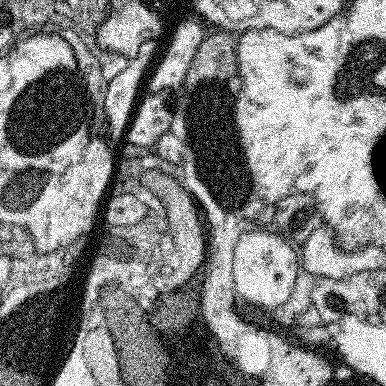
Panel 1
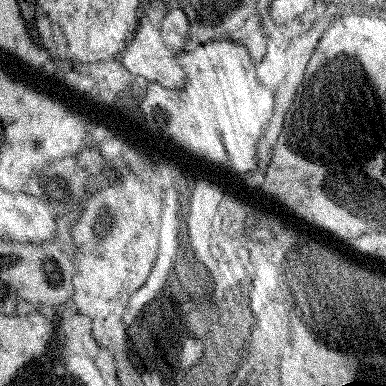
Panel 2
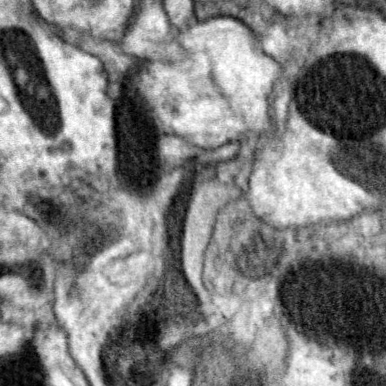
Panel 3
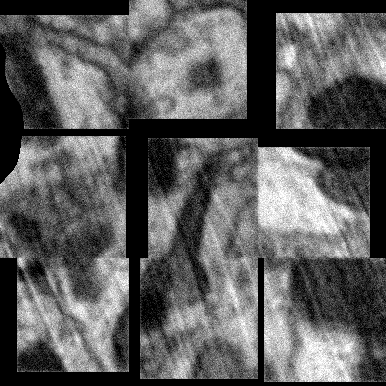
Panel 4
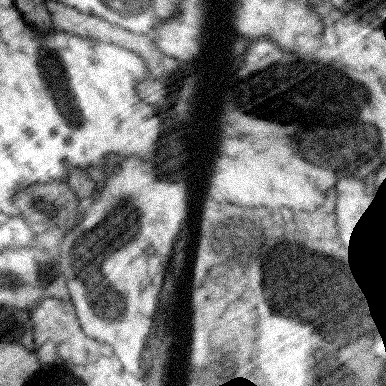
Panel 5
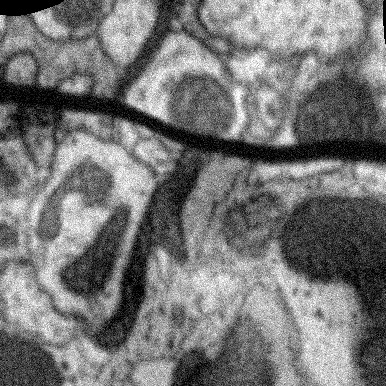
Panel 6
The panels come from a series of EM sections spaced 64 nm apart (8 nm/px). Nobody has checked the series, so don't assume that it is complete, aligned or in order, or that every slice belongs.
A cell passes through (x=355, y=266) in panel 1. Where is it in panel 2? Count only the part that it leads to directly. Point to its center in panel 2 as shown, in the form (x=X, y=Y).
(x=2, y=214)

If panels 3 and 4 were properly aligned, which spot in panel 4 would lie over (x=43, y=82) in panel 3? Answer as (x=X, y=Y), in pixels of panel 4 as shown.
(x=42, y=92)

